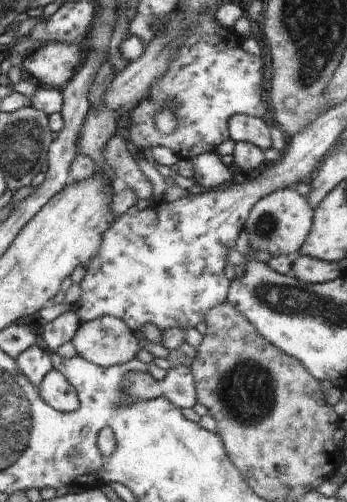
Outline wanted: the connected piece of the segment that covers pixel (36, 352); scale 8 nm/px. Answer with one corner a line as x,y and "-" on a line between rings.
41,343
30,346
16,358
19,370
29,379
37,389
43,377
54,368
51,352

